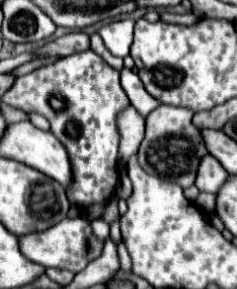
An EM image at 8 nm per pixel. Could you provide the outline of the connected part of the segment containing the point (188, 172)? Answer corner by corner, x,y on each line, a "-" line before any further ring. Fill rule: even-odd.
161,105
145,117
145,139
139,147
139,165
149,173
161,179
169,179
179,183
183,189
195,183
197,163
203,155
207,155
205,145
201,143
199,129
191,123
193,111
173,105

